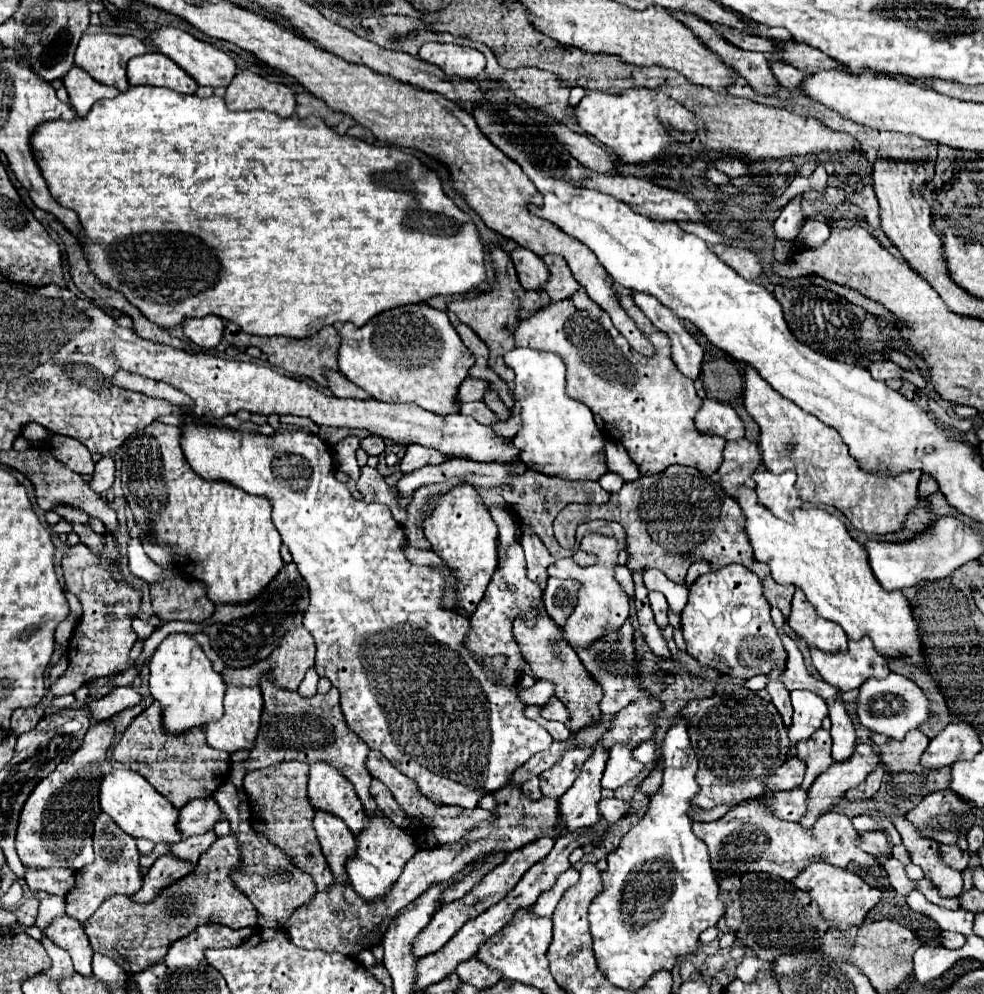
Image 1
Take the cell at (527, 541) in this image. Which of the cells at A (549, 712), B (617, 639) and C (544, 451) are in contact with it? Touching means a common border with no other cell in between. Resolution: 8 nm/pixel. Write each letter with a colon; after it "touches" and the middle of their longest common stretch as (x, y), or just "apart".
A: apart
B: apart
C: apart

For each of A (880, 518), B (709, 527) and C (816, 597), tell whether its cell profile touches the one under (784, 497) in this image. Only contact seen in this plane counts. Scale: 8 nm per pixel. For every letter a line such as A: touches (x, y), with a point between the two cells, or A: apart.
A: touches (794, 482)
B: apart
C: touches (772, 511)

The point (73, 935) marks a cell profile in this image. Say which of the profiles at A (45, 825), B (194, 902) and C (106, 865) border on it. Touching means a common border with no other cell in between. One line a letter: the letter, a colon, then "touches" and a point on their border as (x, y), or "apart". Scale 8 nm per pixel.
A: apart
B: touches (88, 940)
C: touches (75, 919)

